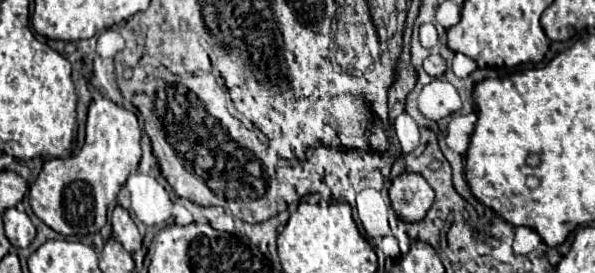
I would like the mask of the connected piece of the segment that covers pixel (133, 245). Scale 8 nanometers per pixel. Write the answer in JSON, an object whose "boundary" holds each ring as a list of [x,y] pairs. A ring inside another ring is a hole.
{"boundary":[[[117,205],[111,215],[111,223],[113,223],[113,239],[117,239],[129,253],[141,249],[141,235],[137,231],[137,225],[129,217],[127,209]]]}

